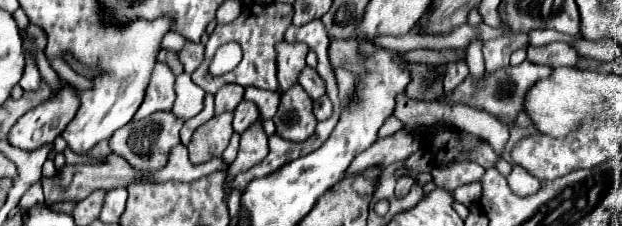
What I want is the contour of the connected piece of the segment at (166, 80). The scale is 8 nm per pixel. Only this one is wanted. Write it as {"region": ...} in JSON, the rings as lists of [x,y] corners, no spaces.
{"region":[[[158,62],[152,70],[152,78],[146,88],[146,98],[144,98],[142,106],[138,108],[138,112],[134,114],[132,122],[142,120],[142,118],[146,118],[154,112],[160,112],[160,110],[164,110],[164,112],[170,110],[176,100],[174,80],[176,80],[176,76],[170,72],[170,68],[166,64]]]}

